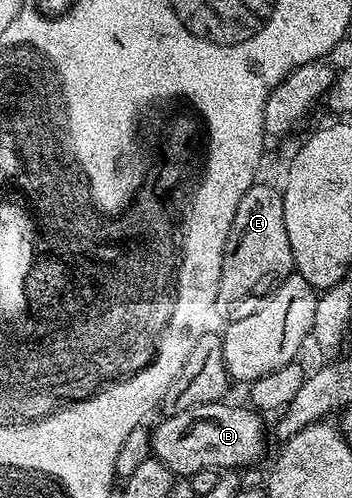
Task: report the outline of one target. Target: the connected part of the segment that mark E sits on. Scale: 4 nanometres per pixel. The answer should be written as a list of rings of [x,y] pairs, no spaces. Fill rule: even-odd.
[[[254,182],[248,189],[248,193],[240,197],[240,205],[236,205],[236,217],[232,217],[232,229],[224,245],[224,265],[220,269],[220,289],[216,289],[214,306],[214,315],[222,318],[223,324],[240,321],[240,317],[248,317],[256,313],[256,309],[260,309],[265,299],[294,271],[292,245],[288,245],[288,229],[284,229],[282,192],[277,186],[269,187],[262,182]]]

